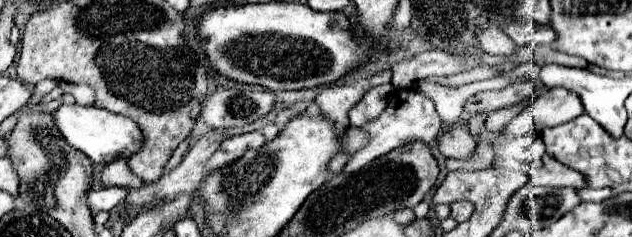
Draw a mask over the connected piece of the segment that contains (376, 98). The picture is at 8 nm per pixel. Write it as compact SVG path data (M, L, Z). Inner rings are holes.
M391 83L372 87L362 101L358 101L352 109L350 109L350 127L364 127L368 122L377 118L387 107L389 95L395 91Z

